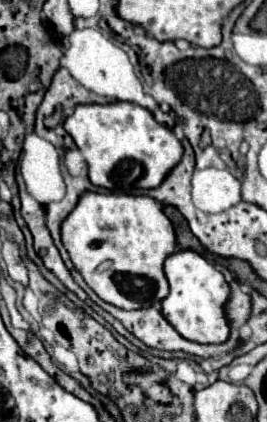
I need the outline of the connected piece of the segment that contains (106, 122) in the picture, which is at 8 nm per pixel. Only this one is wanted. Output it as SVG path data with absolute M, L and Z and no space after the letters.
M114 101L106 105L78 105L64 121L64 129L88 163L90 181L110 191L154 189L162 183L166 171L182 159L182 143L176 139L174 131L160 125L148 109L136 103Z

